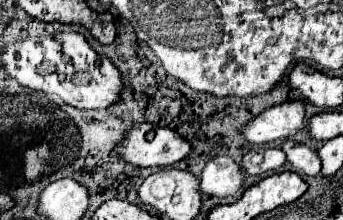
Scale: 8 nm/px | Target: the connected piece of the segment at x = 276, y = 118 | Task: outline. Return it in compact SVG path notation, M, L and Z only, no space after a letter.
M293 100L285 102L273 108L267 108L261 112L255 120L251 120L243 128L243 138L247 138L251 144L263 146L279 140L287 140L293 136L297 130L305 128L307 118L305 118L305 102L303 100Z

